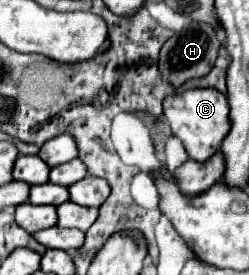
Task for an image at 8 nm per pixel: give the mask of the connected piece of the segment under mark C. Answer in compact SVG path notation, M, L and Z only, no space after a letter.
M195 87L195 89L185 89L181 93L167 95L163 101L163 115L173 135L181 139L187 155L199 163L207 161L213 153L217 153L217 149L221 147L221 141L229 133L227 97L213 87Z

